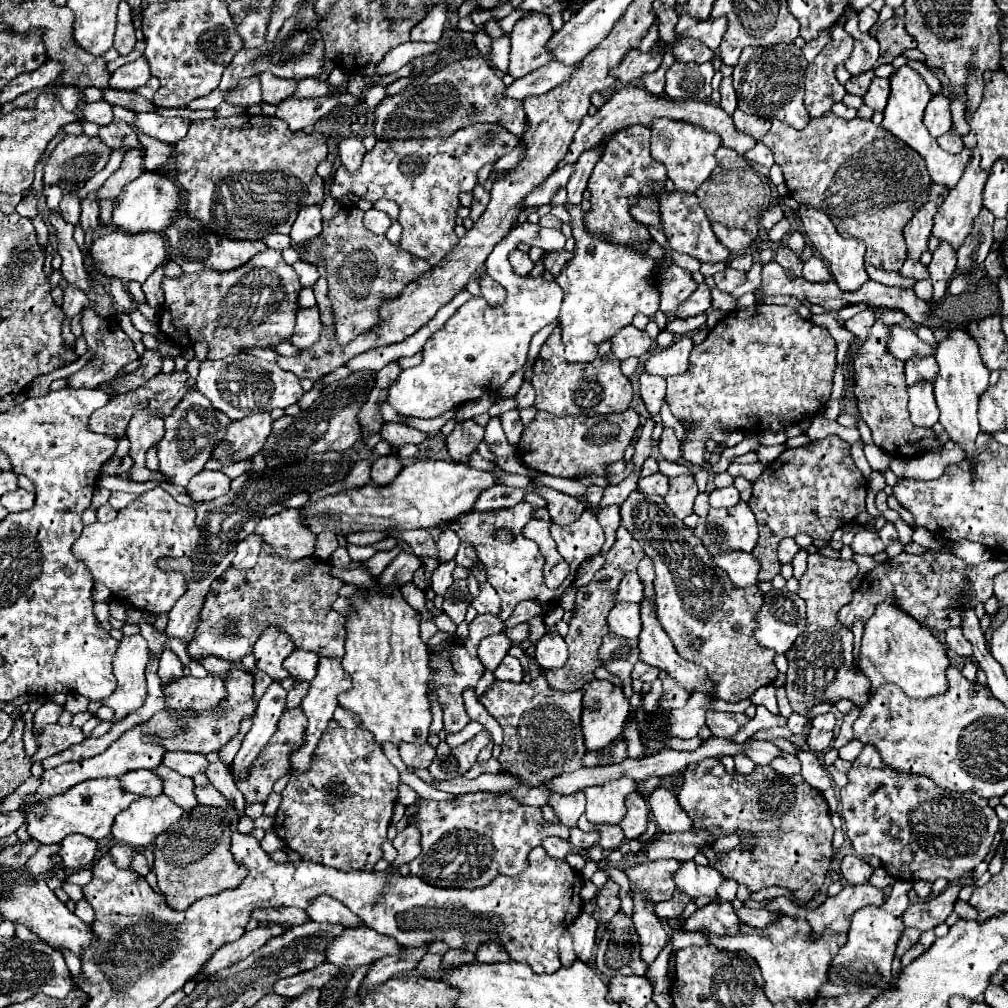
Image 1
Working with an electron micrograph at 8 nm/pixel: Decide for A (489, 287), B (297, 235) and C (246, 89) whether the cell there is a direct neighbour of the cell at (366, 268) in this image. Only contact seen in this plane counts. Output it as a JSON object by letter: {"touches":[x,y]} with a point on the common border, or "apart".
{"A":"apart","B":{"touches":[315,237]},"C":"apart"}

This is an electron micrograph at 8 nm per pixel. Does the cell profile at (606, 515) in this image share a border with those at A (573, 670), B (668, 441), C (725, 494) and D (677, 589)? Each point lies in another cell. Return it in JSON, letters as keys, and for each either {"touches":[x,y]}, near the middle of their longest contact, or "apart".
{"A":{"touches":[614,540]},"B":"apart","C":"apart","D":{"touches":[619,514]}}

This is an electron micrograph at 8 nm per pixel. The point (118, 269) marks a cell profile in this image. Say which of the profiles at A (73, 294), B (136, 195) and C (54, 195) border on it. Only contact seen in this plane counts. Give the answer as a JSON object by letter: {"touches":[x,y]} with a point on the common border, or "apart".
{"A":"apart","B":{"touches":[139,232]},"C":"apart"}

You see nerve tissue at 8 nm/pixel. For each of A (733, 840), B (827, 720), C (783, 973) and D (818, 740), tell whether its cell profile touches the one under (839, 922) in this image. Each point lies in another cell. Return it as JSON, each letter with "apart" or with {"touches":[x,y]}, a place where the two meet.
{"A":"apart","B":"apart","C":{"touches":[811,927]},"D":"apart"}

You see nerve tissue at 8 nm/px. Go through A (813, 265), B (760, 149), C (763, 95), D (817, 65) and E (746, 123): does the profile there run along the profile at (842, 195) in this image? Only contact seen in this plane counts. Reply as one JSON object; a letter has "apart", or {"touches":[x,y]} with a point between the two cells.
{"A":"apart","B":{"touches":[770,149]},"C":{"touches":[790,124]},"D":{"touches":[822,114]},"E":{"touches":[768,130]}}

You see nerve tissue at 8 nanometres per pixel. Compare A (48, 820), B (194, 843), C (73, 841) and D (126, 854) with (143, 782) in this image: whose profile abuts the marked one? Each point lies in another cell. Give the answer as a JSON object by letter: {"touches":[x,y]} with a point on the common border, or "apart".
{"A":{"touches":[127,790]},"B":"apart","C":"apart","D":"apart"}

